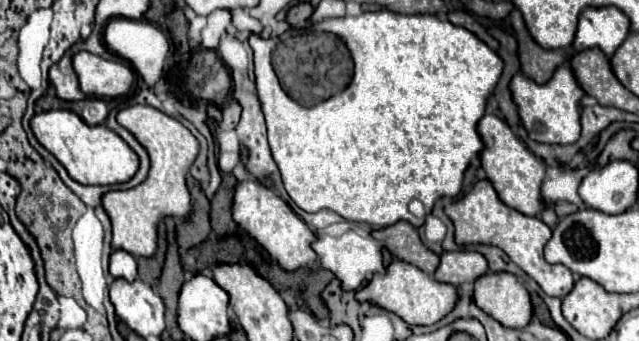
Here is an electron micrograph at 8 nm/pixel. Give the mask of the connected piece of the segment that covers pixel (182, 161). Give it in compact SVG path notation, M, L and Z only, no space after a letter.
M129 106L117 114L117 122L127 128L137 142L147 150L151 166L147 178L129 190L109 190L101 202L113 224L113 250L125 250L133 256L153 256L157 248L157 222L163 216L189 218L191 196L185 184L185 176L197 158L199 144L195 136L175 118L163 114L153 106Z

